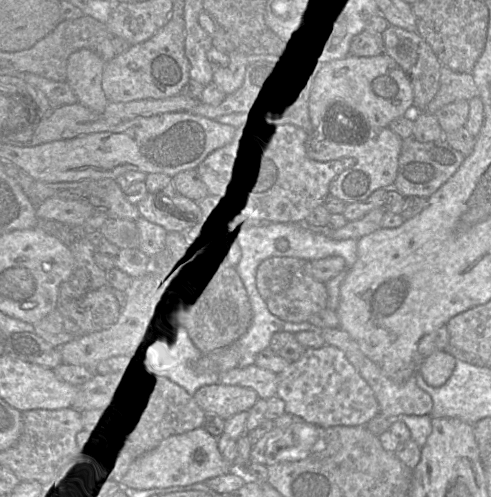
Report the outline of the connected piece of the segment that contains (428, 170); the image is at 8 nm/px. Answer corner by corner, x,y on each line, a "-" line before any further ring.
413,137
403,139
398,158
396,179
391,188
404,197
429,198
458,170
465,156
452,148
443,138
432,142
418,142

